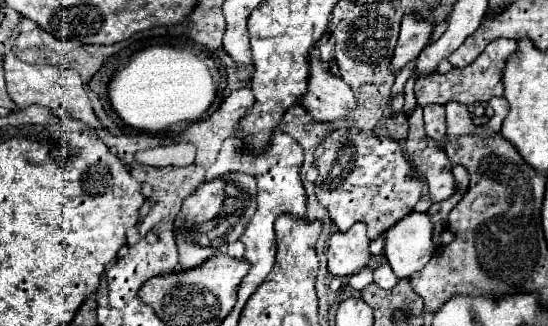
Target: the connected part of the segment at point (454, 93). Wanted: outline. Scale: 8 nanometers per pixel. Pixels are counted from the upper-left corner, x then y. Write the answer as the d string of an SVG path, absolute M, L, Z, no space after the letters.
M498 38L494 42L490 42L484 52L466 68L452 68L448 74L432 74L422 78L422 82L416 82L414 92L416 92L416 100L420 106L428 106L428 104L444 104L444 102L460 102L460 104L474 104L474 102L486 102L494 96L502 96L504 94L504 86L502 86L502 70L508 64L508 60L516 54L516 40L506 40L506 38Z

